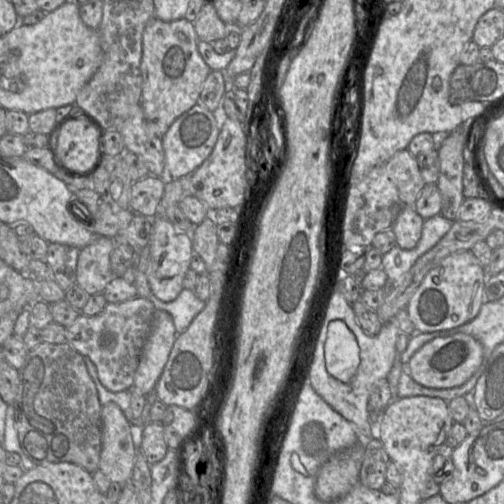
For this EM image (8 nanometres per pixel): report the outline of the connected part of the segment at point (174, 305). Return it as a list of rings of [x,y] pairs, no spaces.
[[[182,289],[178,297],[172,302],[163,302],[153,293],[147,299],[153,303],[157,310],[165,311],[171,315],[177,335],[187,329],[206,304],[188,289]]]

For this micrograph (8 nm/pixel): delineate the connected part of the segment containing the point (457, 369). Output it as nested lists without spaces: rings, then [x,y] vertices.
[[[456,333],[432,339],[414,353],[407,364],[414,381],[427,388],[446,389],[464,384],[484,363],[482,344],[473,336]]]

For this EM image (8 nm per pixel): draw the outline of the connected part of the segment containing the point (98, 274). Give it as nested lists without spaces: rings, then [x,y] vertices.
[[[101,236],[81,249],[77,261],[76,284],[89,295],[102,293],[116,278],[110,266],[110,254],[114,248],[114,239]]]

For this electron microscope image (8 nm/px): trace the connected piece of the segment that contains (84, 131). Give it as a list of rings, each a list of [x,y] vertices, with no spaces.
[[[85,118],[66,120],[57,133],[57,147],[53,149],[57,162],[74,173],[85,172],[94,162],[98,132]]]

